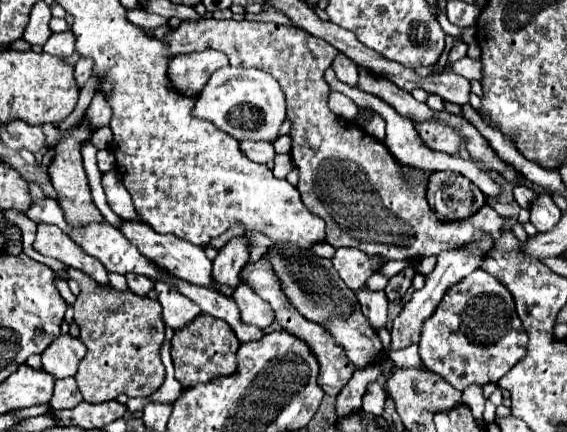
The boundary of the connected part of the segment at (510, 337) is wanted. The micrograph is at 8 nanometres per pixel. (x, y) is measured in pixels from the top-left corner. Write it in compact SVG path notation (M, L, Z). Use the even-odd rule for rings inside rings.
M480 268L444 294L436 312L424 322L420 338L420 358L424 366L440 374L460 392L472 384L498 384L498 380L524 358L526 348L528 338L516 314L512 294ZM480 340L498 340L498 344L480 344Z

